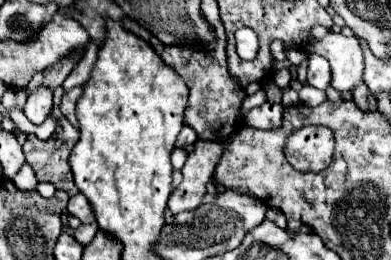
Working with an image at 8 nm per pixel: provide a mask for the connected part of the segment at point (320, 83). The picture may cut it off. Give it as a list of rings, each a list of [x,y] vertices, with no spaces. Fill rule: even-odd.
[[[309,54],[309,70],[307,70],[307,84],[319,90],[325,90],[331,84],[331,68],[329,62],[319,54]]]

